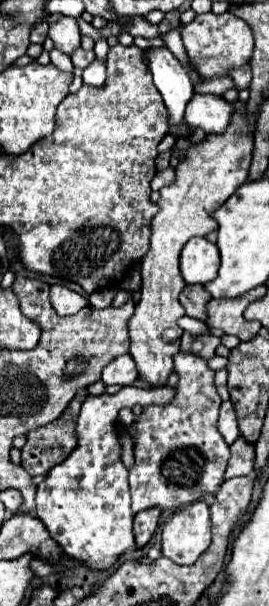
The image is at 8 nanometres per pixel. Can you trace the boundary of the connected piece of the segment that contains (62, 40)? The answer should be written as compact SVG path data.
M62 18L51 23L48 35L54 43L54 49L62 54L72 56L72 52L80 48L80 28L76 18Z

